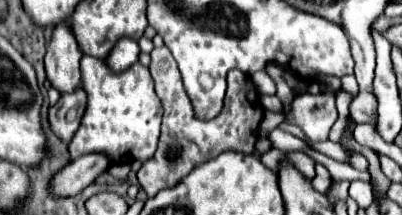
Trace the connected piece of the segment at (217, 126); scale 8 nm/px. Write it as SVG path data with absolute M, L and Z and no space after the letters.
M160 47L160 49L152 49L150 57L152 57L150 73L154 79L156 95L162 101L164 117L162 117L162 133L158 139L158 149L154 157L148 159L138 171L138 181L142 189L148 193L148 197L154 197L160 189L174 187L192 169L196 169L204 161L218 157L224 151L254 153L254 143L258 139L258 127L262 123L264 109L260 105L260 95L250 75L232 69L228 73L228 89L226 89L222 111L210 121L200 121L194 115L194 107L182 85L182 75L176 67L172 53L166 47Z

